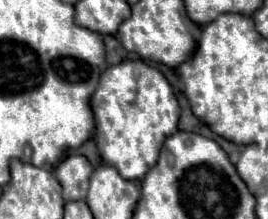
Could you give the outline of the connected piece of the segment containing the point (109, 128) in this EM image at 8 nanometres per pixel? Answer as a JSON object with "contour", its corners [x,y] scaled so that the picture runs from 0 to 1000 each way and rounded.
{"contour":[[[451,279],[444,297],[414,297],[377,333],[369,388],[340,443],[340,498],[354,534],[354,653],[369,708],[399,753],[422,753],[451,808],[489,826],[526,826],[541,790],[586,744],[586,699],[631,626],[631,607],[660,598],[668,553],[668,470],[646,434],[638,388],[608,352],[608,333],[534,279]]]}

